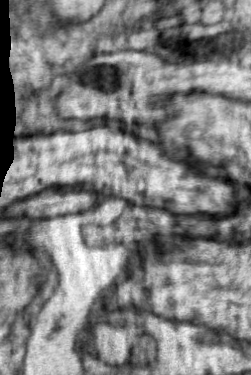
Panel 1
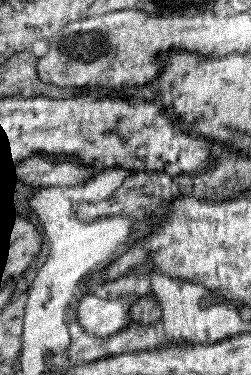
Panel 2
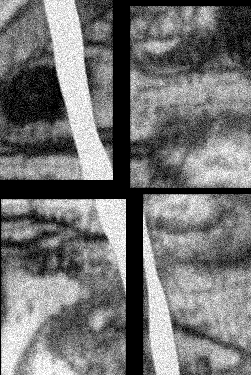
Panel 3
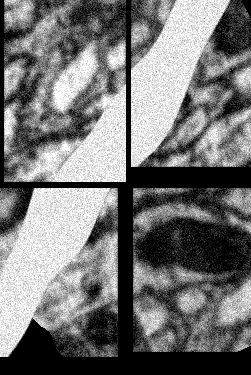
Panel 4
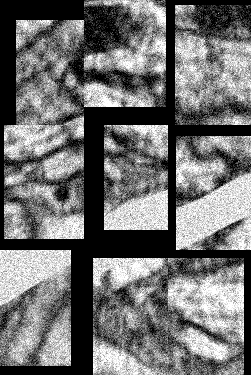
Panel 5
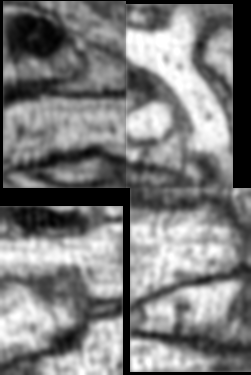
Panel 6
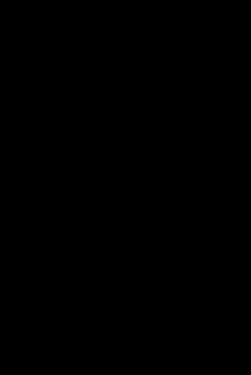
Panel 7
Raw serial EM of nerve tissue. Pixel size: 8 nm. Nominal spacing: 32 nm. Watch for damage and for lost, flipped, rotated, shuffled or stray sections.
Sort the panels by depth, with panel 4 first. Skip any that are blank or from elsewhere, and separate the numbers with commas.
4, 5, 3, 6, 2, 1

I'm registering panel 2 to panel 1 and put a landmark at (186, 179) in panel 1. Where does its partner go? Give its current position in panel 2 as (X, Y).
(173, 139)

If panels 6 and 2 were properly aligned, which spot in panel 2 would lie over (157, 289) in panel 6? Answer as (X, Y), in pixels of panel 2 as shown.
(222, 290)

